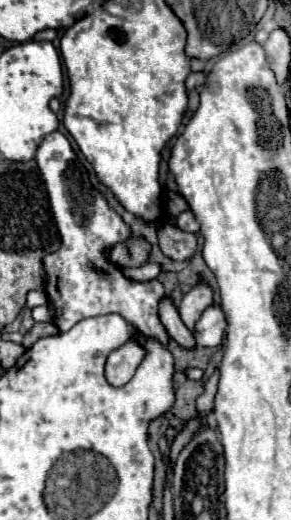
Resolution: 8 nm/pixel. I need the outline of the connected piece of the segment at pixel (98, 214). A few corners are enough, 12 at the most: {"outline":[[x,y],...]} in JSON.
{"outline":[[67,137],[35,161],[61,249],[45,291],[63,333],[119,313],[167,345],[157,279],[129,281],[107,249],[131,233]]}

